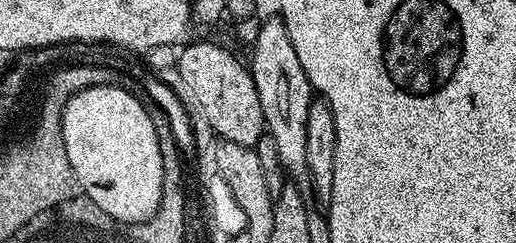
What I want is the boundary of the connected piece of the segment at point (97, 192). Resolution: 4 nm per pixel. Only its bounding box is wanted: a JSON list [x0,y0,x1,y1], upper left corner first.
[61,85,165,223]

